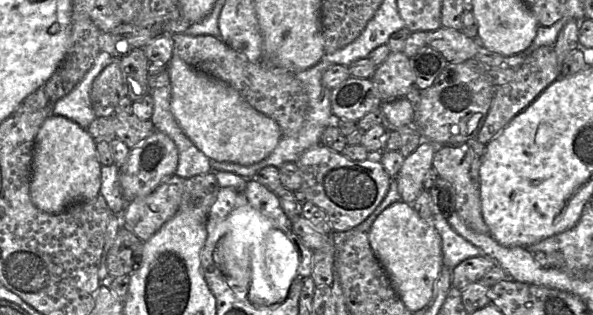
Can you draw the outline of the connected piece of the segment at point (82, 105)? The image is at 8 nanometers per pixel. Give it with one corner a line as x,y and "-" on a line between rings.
101,51
79,84
69,94
53,103
52,114
66,117
87,129
92,121
97,118
90,101
93,82
114,60
116,58

